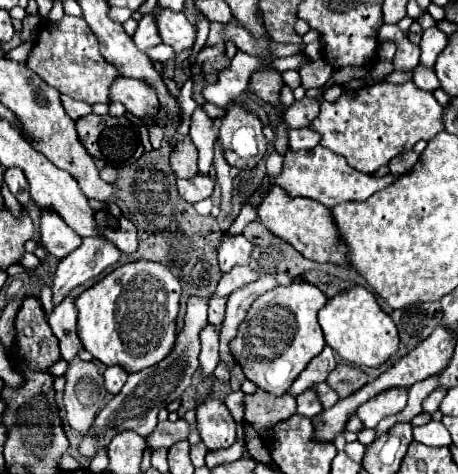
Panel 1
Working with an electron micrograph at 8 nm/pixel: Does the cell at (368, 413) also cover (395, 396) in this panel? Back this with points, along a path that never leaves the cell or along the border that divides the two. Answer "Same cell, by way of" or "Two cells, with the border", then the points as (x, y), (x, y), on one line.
Same cell, by way of (380, 404)

